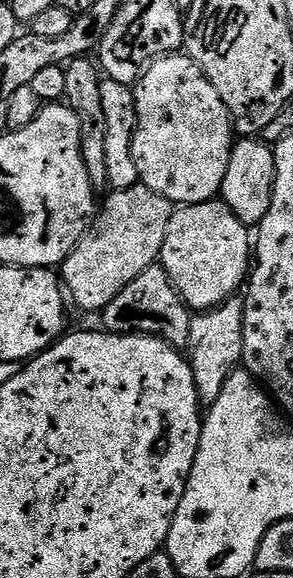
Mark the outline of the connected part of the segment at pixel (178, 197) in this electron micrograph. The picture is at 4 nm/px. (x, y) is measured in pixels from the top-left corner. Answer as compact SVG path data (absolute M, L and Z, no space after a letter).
M186 54L161 56L146 65L145 71L134 85L135 133L133 134L133 162L137 162L139 183L161 194L172 205L203 204L214 200L223 191L225 170L229 170L231 149L237 143L231 112L221 102L221 94L213 90L209 78Z

